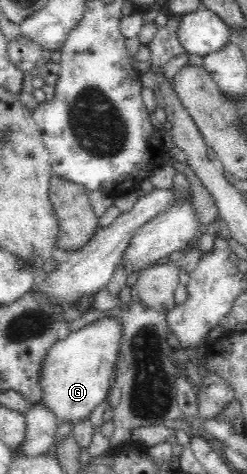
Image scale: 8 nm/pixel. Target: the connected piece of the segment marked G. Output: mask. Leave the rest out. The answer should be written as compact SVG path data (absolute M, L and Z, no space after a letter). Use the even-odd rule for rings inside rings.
M117 316L101 317L79 330L73 330L65 339L54 343L45 355L43 369L41 369L41 388L43 399L41 402L51 408L57 414L58 421L77 423L89 418L91 410L106 399L116 369L116 361L119 357L120 341L122 338L122 323Z

